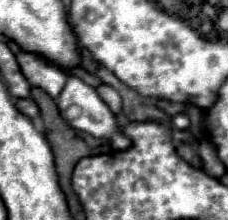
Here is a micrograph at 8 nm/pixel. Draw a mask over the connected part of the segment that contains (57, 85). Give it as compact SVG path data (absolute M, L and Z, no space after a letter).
M21 52L17 54L19 58L19 66L23 66L23 74L27 74L27 80L31 82L31 86L37 86L41 90L45 90L51 98L57 98L65 86L67 74L57 68L55 64L51 64L49 60L37 56L37 54L27 54Z

